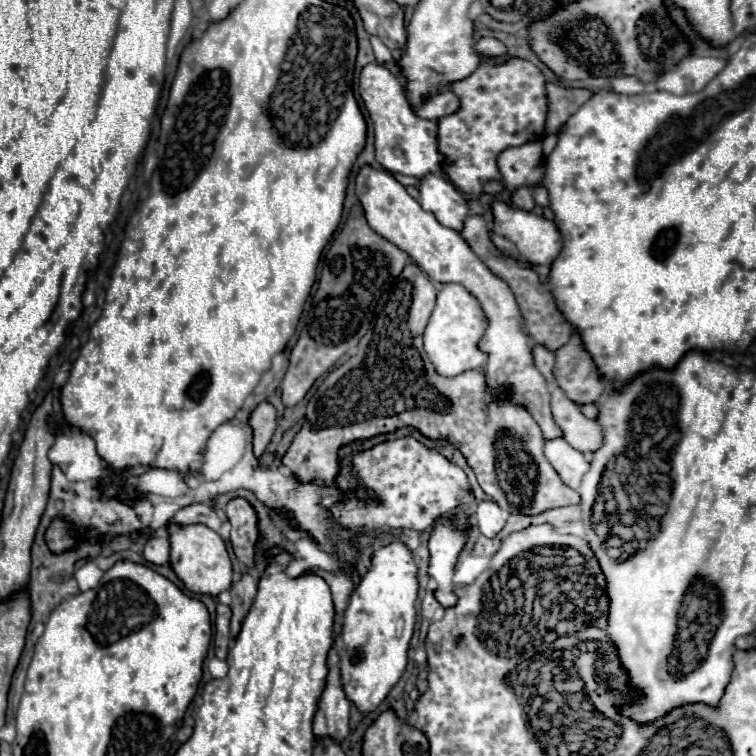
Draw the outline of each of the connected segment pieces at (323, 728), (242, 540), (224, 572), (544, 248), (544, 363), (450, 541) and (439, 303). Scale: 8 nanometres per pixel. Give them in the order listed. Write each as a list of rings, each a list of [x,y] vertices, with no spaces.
[[[332,648],[328,652],[328,676],[318,698],[318,712],[314,714],[314,736],[316,738],[336,738],[338,742],[348,736],[348,714],[350,702],[346,700],[340,670],[338,670],[338,652]]]
[[[232,498],[226,506],[226,516],[232,524],[232,548],[236,558],[248,568],[254,566],[256,544],[260,540],[258,514],[244,498]]]
[[[168,524],[168,536],[170,536],[170,566],[174,568],[176,576],[186,584],[188,590],[218,596],[220,592],[230,588],[232,564],[226,544],[218,532],[210,530],[204,524],[188,524],[188,526]]]
[[[492,200],[490,208],[492,208],[492,216],[494,216],[494,228],[492,230],[498,236],[504,236],[504,238],[512,240],[516,244],[518,252],[528,262],[550,266],[558,258],[558,252],[562,250],[562,236],[560,236],[554,222],[550,222],[550,220],[546,220],[542,216],[536,216],[532,212],[508,206],[508,202],[502,202],[502,200]]]
[[[534,346],[532,352],[534,352],[534,364],[536,364],[536,368],[542,372],[542,376],[546,378],[548,384],[554,384],[556,382],[554,380],[554,372],[552,372],[554,364],[556,364],[554,354],[550,350],[542,348],[542,346]]]
[[[458,512],[456,516],[440,516],[434,522],[428,550],[430,550],[430,564],[428,564],[428,576],[436,580],[438,588],[434,590],[434,598],[442,608],[452,608],[458,602],[458,596],[454,590],[458,588],[454,584],[454,568],[458,562],[458,556],[466,544],[466,536],[472,528],[470,516],[466,512]]]
[[[446,284],[436,298],[432,316],[424,328],[424,350],[440,376],[458,376],[466,370],[482,368],[486,364],[486,354],[478,352],[478,340],[486,330],[486,318],[480,302],[466,292],[460,284]]]

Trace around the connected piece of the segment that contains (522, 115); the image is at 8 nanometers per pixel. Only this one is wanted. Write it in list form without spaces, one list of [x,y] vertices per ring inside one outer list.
[[[508,56],[502,62],[482,58],[476,72],[452,82],[448,88],[458,96],[460,108],[438,120],[438,152],[444,156],[442,172],[462,194],[482,194],[482,182],[502,180],[496,166],[500,152],[542,140],[542,122],[546,122],[548,112],[546,76],[524,58]]]

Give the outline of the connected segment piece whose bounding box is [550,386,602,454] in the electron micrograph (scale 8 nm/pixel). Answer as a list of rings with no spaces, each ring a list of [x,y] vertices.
[[[556,386],[552,388],[550,400],[552,416],[558,428],[562,428],[562,438],[584,454],[592,454],[602,444],[602,428],[586,418],[578,406]]]

